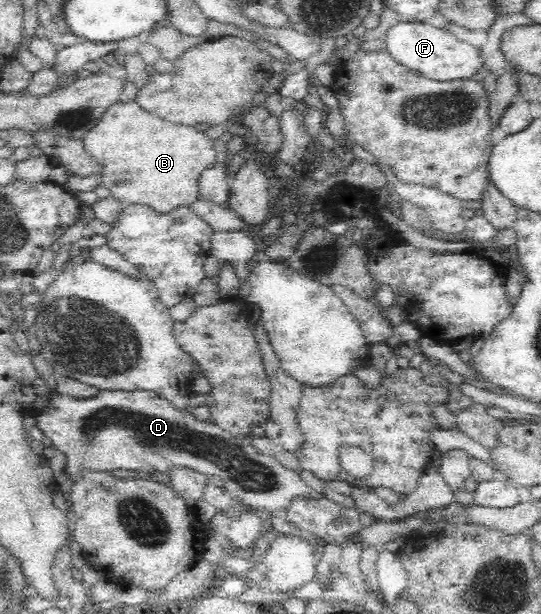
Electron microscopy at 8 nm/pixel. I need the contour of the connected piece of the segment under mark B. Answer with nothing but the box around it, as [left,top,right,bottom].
[83,100,221,214]

